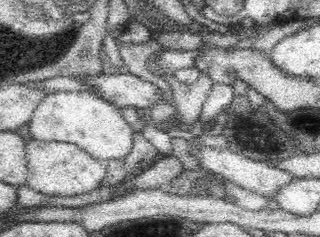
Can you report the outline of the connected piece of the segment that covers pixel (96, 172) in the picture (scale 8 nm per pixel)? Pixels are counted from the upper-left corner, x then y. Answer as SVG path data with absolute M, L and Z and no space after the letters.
M31 139L25 145L28 175L27 185L50 197L75 197L89 194L102 185L107 162L94 158L74 143Z

